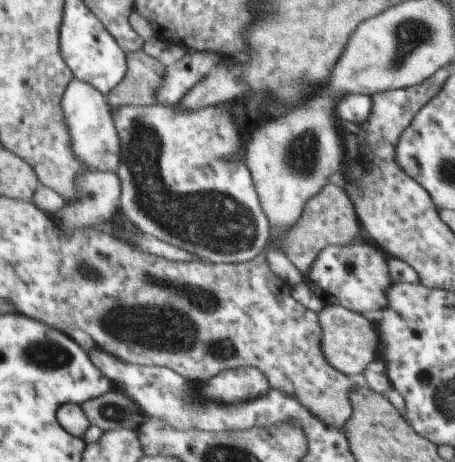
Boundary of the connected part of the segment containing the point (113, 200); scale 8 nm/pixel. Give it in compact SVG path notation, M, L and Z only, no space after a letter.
M84 172L84 174L76 176L74 184L76 184L76 192L78 192L76 202L70 205L64 204L64 208L55 216L61 219L64 226L69 229L100 229L109 225L120 209L121 184L117 172Z

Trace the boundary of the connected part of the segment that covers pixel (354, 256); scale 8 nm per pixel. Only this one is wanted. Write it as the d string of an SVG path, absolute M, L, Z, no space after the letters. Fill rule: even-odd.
M369 236L347 246L330 246L314 260L304 280L325 305L339 305L358 314L386 308L386 290L392 286L387 254Z

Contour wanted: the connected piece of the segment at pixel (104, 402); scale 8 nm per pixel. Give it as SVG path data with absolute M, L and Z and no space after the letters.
M115 389L98 398L82 402L80 406L91 425L98 426L103 432L116 430L116 428L126 428L137 432L138 428L146 422L140 408L134 406L124 392Z

